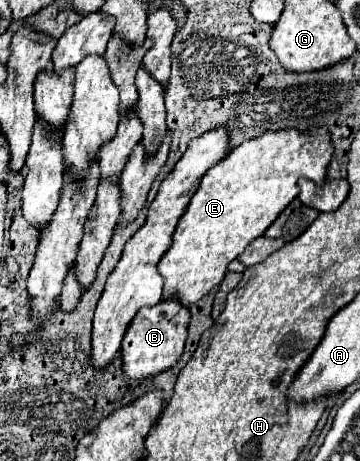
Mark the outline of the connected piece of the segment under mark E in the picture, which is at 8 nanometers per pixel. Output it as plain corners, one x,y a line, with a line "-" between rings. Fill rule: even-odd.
324,126
310,132
268,130
254,140
242,142
212,166
178,220
170,250
158,264
164,278
162,300
176,296
184,306
192,306
218,286
228,272
228,264
238,258
252,240
262,236
298,196
300,178
310,178
318,186
326,182
332,154
330,132

